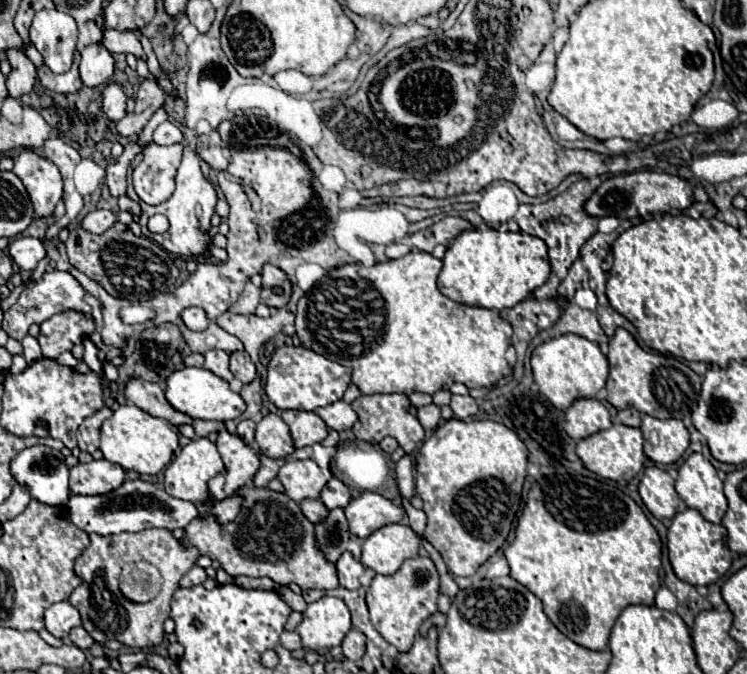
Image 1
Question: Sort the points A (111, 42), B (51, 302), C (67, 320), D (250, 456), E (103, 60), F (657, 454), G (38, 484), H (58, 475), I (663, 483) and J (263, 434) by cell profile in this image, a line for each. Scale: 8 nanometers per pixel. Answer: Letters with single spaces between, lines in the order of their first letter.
A
B
C
D
E
F
G H
I
J

